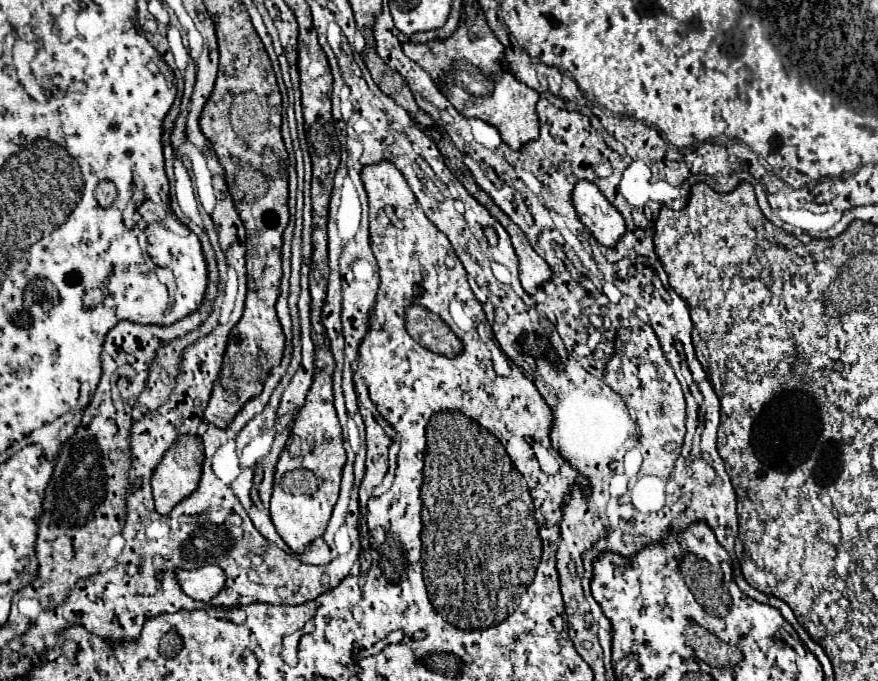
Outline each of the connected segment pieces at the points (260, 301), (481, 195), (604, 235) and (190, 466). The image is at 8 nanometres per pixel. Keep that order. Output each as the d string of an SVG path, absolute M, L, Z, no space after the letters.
M260 252L260 292L256 292L256 256L246 256L246 276L248 276L246 308L240 322L230 330L228 336L228 346L224 352L224 362L218 378L220 388L212 388L210 402L202 414L204 422L214 424L218 428L226 428L232 422L232 416L236 416L236 412L252 396L260 394L260 388L268 372L280 362L284 350L284 334L274 308L282 278L280 252Z
M478 186L470 188L470 192L472 192L472 196L474 196L482 206L486 206L486 208L492 212L492 216L494 216L494 218L506 228L506 232L510 234L512 244L514 244L514 250L516 250L516 256L518 256L518 260L520 260L520 282L522 282L522 288L524 288L530 296L536 294L536 290L538 290L540 286L544 286L546 282L552 280L552 270L550 270L550 266L534 252L534 248L530 246L528 238L524 236L524 232L494 204L494 200L492 200L486 192L482 192Z
M588 180L578 182L572 200L582 224L600 244L614 246L624 236L626 222L622 214L606 200L596 184Z
M190 434L178 436L178 440L170 446L170 450L164 454L164 458L160 460L160 464L152 474L152 494L154 494L156 510L160 514L168 514L180 500L184 500L184 496L190 496L196 490L202 472L202 460L204 460L202 438Z

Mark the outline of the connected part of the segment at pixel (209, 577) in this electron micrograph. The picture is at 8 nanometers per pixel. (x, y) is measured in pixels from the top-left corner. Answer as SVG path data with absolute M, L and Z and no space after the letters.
M204 566L196 570L180 570L176 572L176 578L180 580L182 590L194 598L208 602L212 600L220 588L224 588L224 572L216 566Z

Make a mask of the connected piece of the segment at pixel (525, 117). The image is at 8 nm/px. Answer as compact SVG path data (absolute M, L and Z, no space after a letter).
M492 72L492 88L488 96L480 96L480 100L472 100L472 118L480 118L492 124L504 142L512 150L520 150L526 142L538 138L538 114L536 114L538 92L520 84L510 72Z

